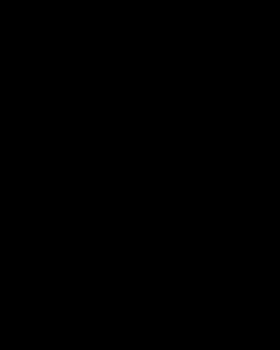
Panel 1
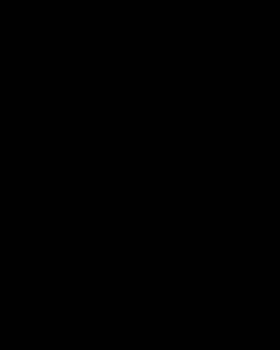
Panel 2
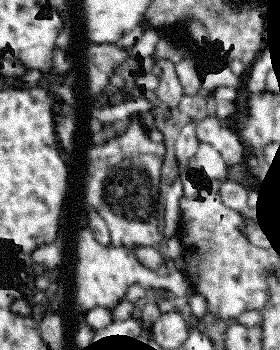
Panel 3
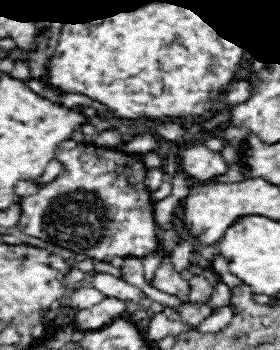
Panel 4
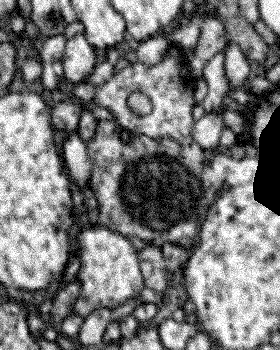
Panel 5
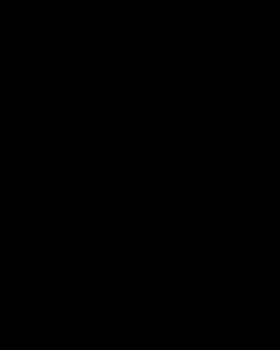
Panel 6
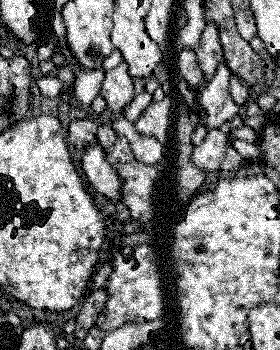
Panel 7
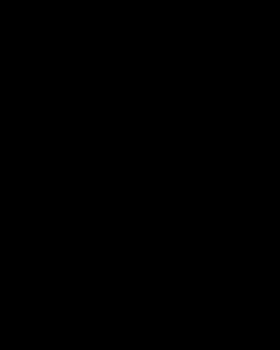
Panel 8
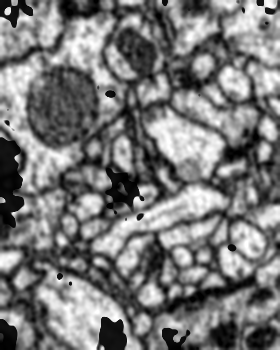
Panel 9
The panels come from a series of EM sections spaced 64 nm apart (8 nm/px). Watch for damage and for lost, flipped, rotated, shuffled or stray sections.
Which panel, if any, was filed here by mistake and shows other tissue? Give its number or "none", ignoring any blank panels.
9

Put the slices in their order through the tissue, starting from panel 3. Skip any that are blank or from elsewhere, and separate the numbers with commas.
3, 4, 5, 7

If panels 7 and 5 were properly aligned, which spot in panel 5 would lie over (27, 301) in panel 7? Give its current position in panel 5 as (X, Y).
(3, 278)

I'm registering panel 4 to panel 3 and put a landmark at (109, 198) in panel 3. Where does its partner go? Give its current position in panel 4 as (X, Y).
(68, 202)

